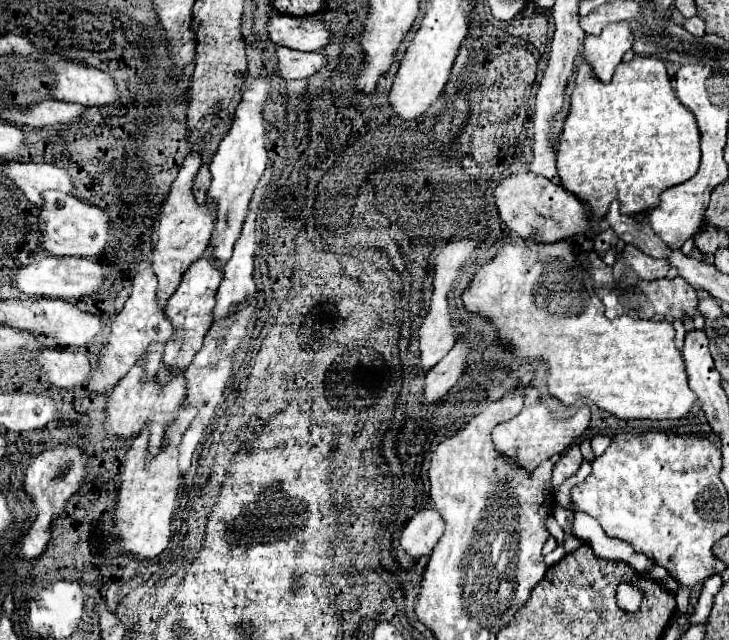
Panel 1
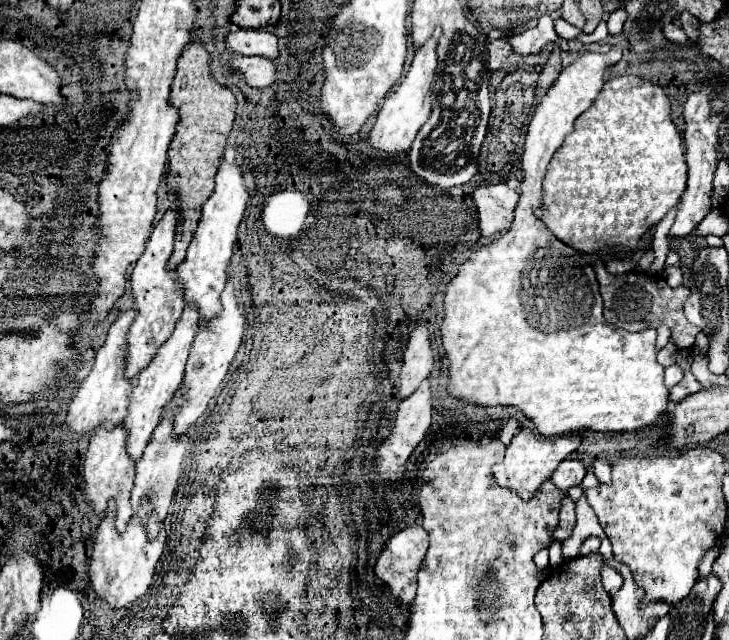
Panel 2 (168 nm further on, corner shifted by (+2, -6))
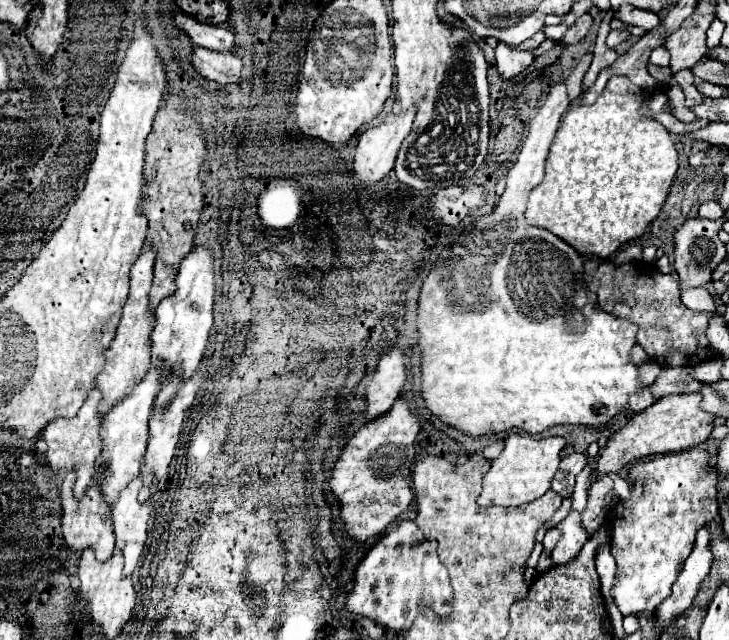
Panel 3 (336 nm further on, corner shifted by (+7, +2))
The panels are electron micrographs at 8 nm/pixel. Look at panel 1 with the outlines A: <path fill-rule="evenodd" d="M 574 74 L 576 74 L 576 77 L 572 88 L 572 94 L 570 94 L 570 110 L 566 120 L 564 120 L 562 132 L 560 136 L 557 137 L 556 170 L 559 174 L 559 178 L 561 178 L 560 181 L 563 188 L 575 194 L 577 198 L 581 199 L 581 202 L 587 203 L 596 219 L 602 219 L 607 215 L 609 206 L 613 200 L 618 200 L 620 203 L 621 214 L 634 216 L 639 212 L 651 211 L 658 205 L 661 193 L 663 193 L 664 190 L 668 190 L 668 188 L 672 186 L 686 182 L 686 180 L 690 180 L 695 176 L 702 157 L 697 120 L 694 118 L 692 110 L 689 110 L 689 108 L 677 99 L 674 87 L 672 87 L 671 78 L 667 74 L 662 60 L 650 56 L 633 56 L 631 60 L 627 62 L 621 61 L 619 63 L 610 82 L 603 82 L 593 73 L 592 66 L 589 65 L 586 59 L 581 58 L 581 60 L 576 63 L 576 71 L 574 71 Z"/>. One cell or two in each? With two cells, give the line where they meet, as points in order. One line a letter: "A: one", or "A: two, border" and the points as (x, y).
A: one

